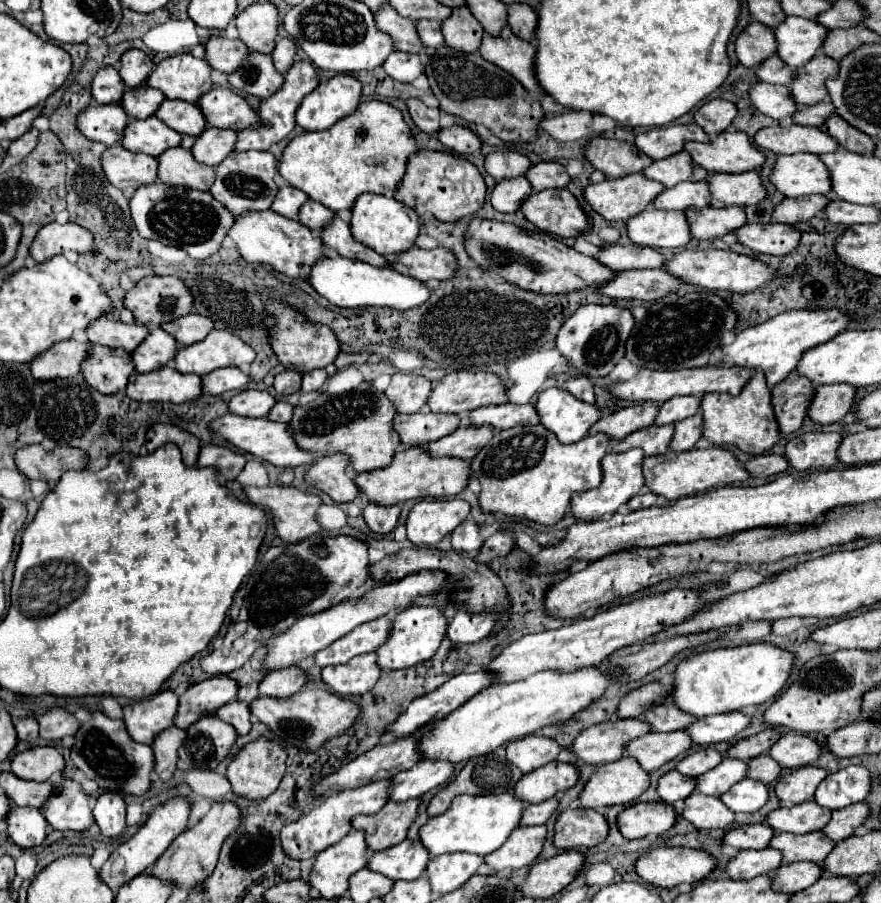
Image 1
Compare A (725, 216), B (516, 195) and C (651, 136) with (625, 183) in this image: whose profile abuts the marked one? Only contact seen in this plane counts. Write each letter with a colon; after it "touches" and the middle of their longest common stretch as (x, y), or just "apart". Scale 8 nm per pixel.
A: apart
B: apart
C: apart

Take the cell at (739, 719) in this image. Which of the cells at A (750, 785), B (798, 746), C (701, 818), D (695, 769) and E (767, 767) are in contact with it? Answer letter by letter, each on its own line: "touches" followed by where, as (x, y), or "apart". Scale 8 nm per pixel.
A: apart
B: apart
C: apart
D: touches (703, 746)
E: apart

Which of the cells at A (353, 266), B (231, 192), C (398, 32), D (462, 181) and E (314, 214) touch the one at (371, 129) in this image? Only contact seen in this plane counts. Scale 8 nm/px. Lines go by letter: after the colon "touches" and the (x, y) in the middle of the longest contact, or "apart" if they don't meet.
A: apart
B: touches (277, 169)
C: apart
D: touches (405, 171)
E: touches (323, 205)

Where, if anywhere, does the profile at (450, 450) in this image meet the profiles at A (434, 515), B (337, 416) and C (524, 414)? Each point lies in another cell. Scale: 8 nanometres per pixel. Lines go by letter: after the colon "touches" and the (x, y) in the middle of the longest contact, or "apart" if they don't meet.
A: apart
B: apart
C: touches (482, 426)

